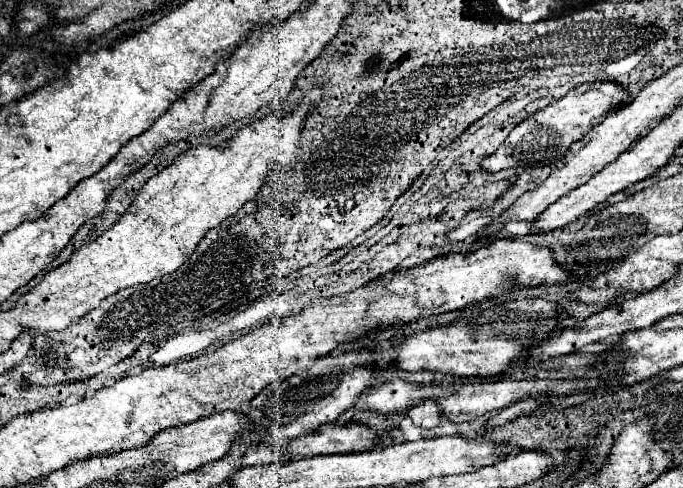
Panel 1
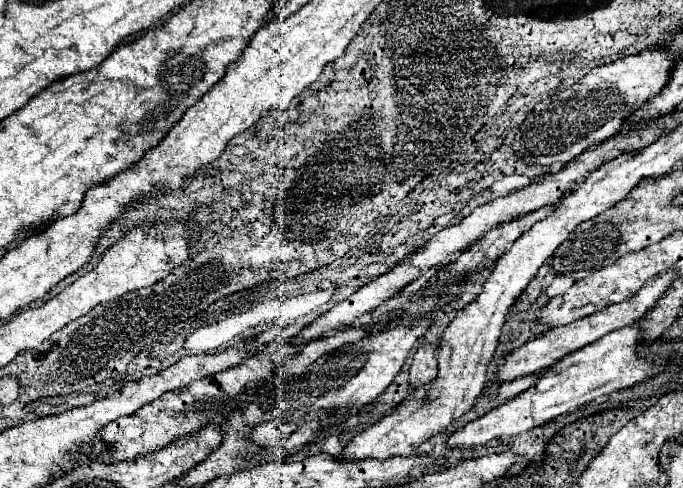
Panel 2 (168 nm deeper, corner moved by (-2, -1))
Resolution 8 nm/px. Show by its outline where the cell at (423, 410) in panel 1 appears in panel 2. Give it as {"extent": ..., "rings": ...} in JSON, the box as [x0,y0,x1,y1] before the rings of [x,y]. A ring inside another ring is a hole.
{"extent":[409,344,437,388],"rings":[[[421,344],[413,356],[413,364],[409,370],[409,384],[413,388],[429,384],[437,374],[437,362],[435,362],[435,346],[433,344]]]}

